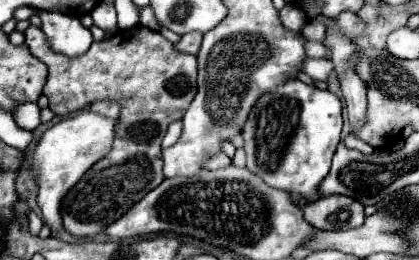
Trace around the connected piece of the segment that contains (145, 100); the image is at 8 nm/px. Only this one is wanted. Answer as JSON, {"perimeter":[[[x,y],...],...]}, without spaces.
{"perimeter":[[[33,25],[25,31],[25,43],[31,53],[49,67],[43,93],[55,115],[63,117],[95,101],[111,99],[121,107],[111,151],[99,159],[61,201],[63,227],[75,237],[93,237],[165,179],[161,137],[165,137],[169,123],[185,115],[197,93],[197,57],[179,53],[161,33],[141,25],[95,41],[91,49],[79,57],[53,51],[45,33]]]}

